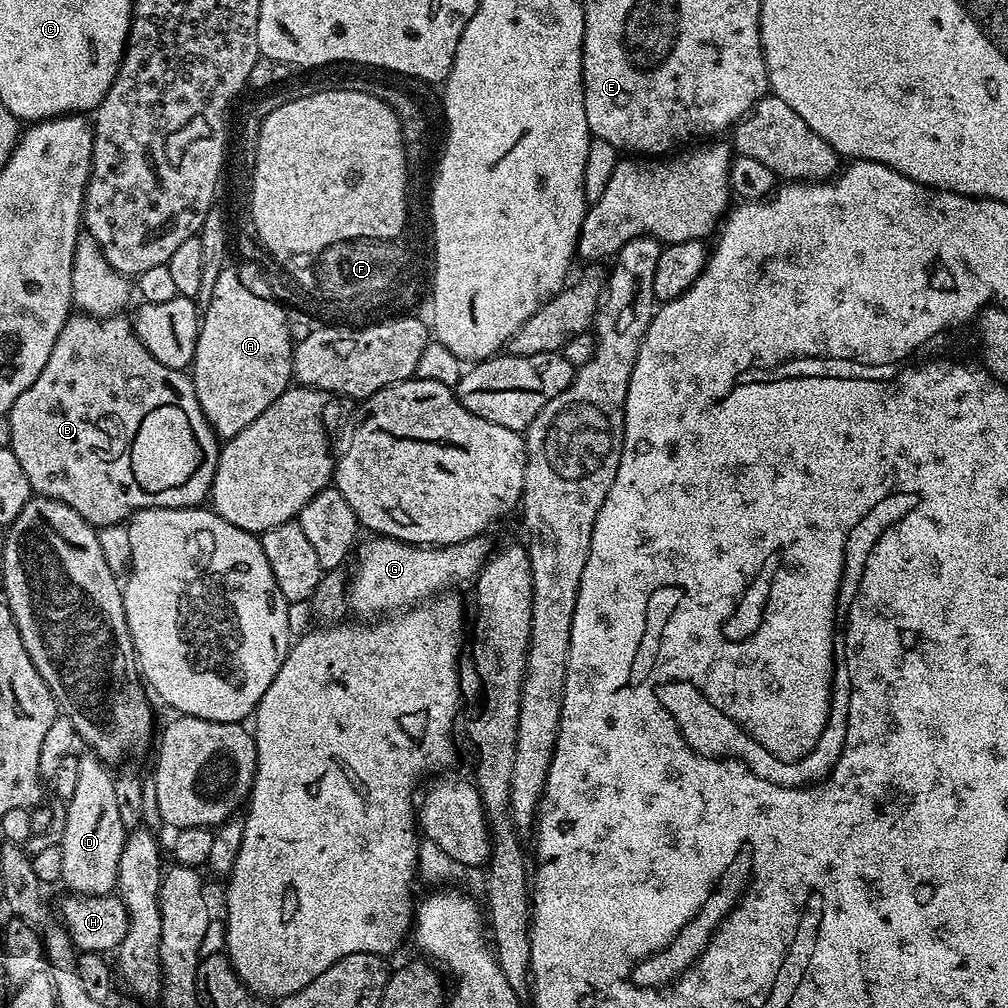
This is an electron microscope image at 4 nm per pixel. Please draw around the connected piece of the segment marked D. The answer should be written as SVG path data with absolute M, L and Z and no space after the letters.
M91 754L78 759L78 783L74 798L66 801L64 833L58 836L62 850L62 874L60 880L73 893L81 896L107 896L116 887L118 862L126 829L122 826L122 814L118 814L116 782L104 761Z

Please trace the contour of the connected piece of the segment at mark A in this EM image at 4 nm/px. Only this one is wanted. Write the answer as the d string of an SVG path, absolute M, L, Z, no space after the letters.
M225 266L222 274L218 274L218 282L214 282L214 294L210 294L210 302L202 312L190 375L204 416L221 441L234 438L234 434L246 430L246 426L250 426L250 422L254 422L254 418L258 418L258 414L262 414L266 406L270 406L270 402L277 400L294 380L294 336L292 340L291 334L288 333L285 309L275 299L264 296L259 296L254 289L247 288L243 278L232 266Z

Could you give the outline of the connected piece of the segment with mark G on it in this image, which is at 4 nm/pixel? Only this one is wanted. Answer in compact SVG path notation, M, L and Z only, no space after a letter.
M373 535L368 539L372 540L355 549L356 569L351 569L348 582L348 607L360 618L396 614L451 589L448 587L458 580L471 581L494 551L487 535L443 546L404 544L389 536Z

